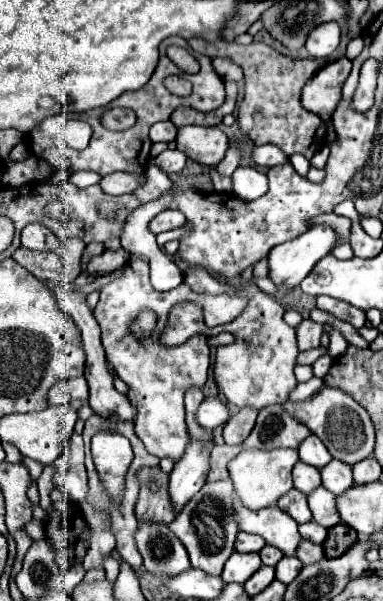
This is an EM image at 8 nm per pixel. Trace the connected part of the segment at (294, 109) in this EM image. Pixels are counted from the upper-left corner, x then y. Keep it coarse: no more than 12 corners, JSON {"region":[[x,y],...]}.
{"region":[[189,39],[245,75],[237,125],[255,145],[311,159],[327,125],[301,107],[317,61],[265,43]]}

